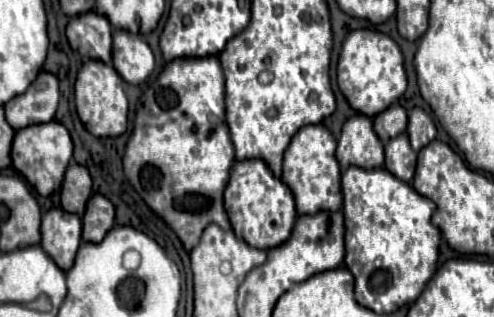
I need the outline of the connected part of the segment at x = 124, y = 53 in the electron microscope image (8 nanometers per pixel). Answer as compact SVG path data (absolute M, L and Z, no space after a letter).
M127 30L113 32L113 66L121 78L133 86L143 84L155 68L155 58L149 44Z

